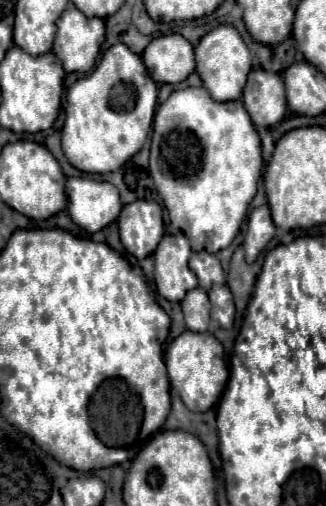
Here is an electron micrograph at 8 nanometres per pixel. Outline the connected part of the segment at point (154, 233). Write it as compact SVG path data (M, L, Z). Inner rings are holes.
M144 199L128 203L118 217L118 227L120 241L126 251L136 259L144 259L154 253L158 241L164 235L162 207L154 201Z

